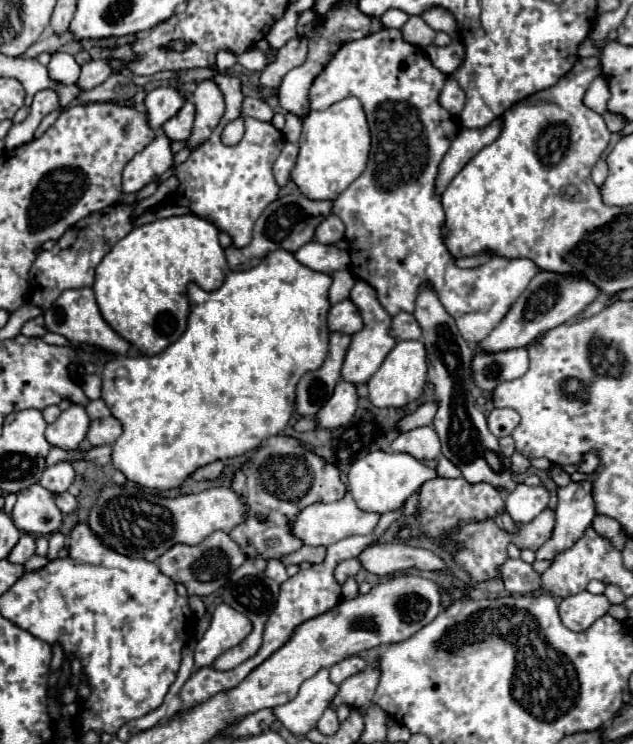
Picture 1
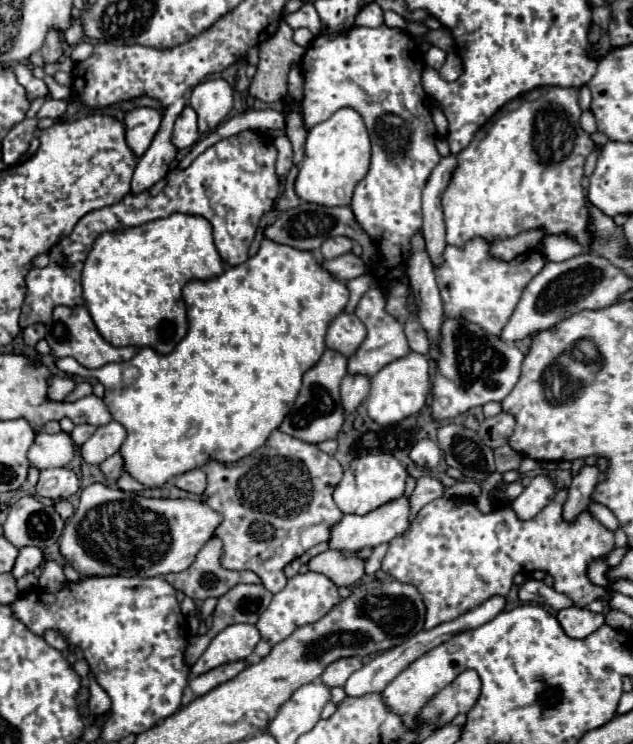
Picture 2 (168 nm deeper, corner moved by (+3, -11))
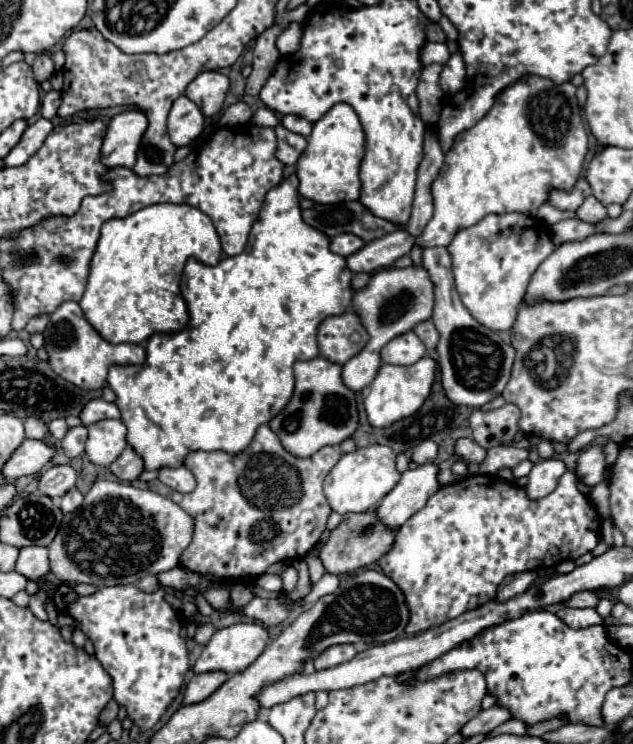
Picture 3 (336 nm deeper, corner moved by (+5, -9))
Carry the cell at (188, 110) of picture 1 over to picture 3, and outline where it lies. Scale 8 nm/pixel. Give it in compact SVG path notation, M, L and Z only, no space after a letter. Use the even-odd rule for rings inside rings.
M186 96L174 100L170 114L168 114L168 134L174 146L188 146L194 138L200 136L204 128L204 114L202 110Z

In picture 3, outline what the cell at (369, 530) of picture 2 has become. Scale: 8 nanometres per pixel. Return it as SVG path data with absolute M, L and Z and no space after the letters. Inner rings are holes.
M428 462L418 468L408 468L396 488L388 492L382 502L376 506L378 518L392 528L402 526L412 514L422 510L436 490L440 490L438 482L438 464Z

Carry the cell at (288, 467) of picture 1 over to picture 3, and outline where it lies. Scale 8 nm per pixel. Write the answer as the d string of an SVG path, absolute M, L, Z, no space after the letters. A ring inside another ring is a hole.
M268 424L256 430L254 440L240 454L190 452L184 458L184 466L194 474L196 488L190 494L174 492L170 496L194 520L192 544L188 544L180 556L182 568L198 574L212 574L222 580L252 580L262 576L274 562L304 558L316 546L326 528L328 514L332 512L322 492L322 482L338 460L340 450L334 446L326 446L308 458L288 454Z

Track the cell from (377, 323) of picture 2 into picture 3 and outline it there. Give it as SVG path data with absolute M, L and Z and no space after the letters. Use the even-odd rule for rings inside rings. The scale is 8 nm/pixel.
M406 332L394 338L382 350L382 362L386 364L410 366L418 362L422 356L426 356L426 346L420 342L420 338L414 332Z

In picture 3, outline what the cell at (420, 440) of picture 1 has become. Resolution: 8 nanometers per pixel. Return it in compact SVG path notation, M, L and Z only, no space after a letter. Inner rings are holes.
M424 440L418 446L414 446L414 450L412 450L412 462L416 462L416 464L434 462L436 460L436 454L438 454L438 446L434 442Z

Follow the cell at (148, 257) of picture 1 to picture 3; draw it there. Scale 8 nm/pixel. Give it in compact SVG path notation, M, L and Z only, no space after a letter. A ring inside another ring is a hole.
M150 204L138 212L128 214L126 218L112 218L102 226L102 236L98 240L86 292L80 300L80 306L88 322L98 330L98 334L112 342L134 342L142 344L150 336L160 332L180 332L188 326L190 316L184 298L180 296L180 276L184 262L188 258L200 258L200 262L214 266L222 256L220 236L212 220L188 204Z

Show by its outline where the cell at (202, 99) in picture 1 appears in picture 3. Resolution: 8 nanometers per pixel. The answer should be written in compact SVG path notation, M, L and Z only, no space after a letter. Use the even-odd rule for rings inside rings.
M208 70L208 72L198 74L188 84L188 88L186 88L184 94L192 102L196 102L196 106L200 106L200 110L206 116L212 116L212 114L216 114L216 112L222 110L228 86L230 86L228 76L224 76L220 72L214 72L214 70Z

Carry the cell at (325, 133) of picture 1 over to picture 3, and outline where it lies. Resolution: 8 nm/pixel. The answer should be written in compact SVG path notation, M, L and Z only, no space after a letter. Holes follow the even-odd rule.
M348 104L330 108L312 128L306 150L300 154L296 174L300 180L300 196L318 204L352 202L360 198L360 162L364 158L364 132L356 112Z

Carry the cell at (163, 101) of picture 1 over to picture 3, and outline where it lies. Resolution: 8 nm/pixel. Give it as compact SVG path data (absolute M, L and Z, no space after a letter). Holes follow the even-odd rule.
M128 110L114 116L102 138L102 150L100 150L102 164L108 168L116 166L132 168L146 126L148 120L140 110Z

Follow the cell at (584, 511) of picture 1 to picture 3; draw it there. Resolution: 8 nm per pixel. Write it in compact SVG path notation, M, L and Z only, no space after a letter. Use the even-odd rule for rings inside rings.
M592 444L590 448L586 448L576 464L576 476L586 484L586 486L594 486L598 482L604 480L604 472L606 472L606 462L604 462L604 444Z

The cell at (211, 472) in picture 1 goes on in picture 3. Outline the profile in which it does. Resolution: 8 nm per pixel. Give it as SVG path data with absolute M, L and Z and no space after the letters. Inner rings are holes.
M186 466L162 468L158 474L158 480L176 492L192 492L196 488L196 478Z

